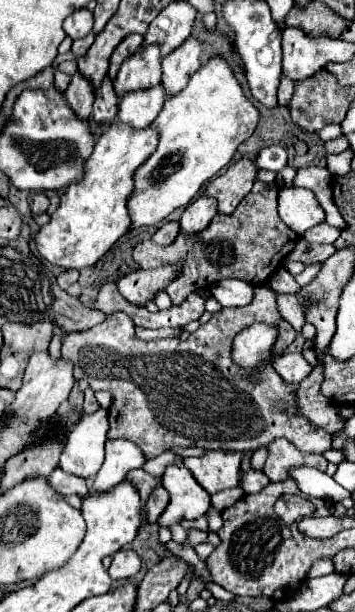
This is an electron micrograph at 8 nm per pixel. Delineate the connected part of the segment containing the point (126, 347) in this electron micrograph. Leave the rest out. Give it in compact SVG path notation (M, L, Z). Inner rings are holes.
M257 285L253 301L245 307L223 307L213 315L211 321L201 325L191 339L157 339L141 341L135 335L135 325L127 313L113 313L107 319L87 331L67 333L63 339L61 353L75 363L75 379L85 379L93 391L105 389L113 395L109 407L109 433L107 439L127 439L139 445L147 459L165 453L169 447L203 447L221 451L255 451L261 445L271 443L277 437L287 437L297 449L305 453L323 455L331 447L331 435L313 429L305 417L295 415L293 393L273 369L273 361L295 341L295 329L287 323L277 309L277 293L269 285ZM253 323L267 323L277 329L277 339L271 349L271 357L263 361L257 371L257 379L247 373L241 365L233 363L231 347L239 331Z

